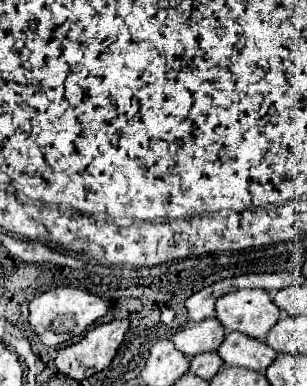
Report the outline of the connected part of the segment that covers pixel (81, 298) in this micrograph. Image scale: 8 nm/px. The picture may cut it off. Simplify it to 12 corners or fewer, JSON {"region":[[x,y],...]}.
{"region":[[56,287],[30,301],[42,345],[86,333],[106,315],[98,295]]}

